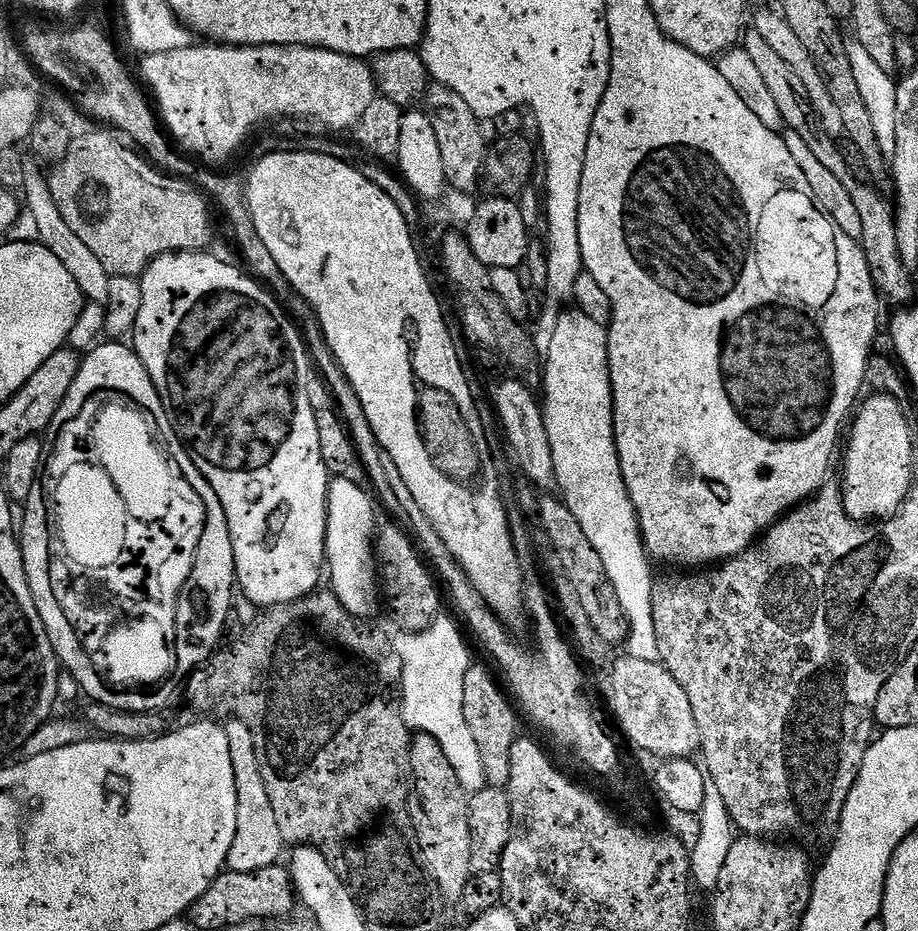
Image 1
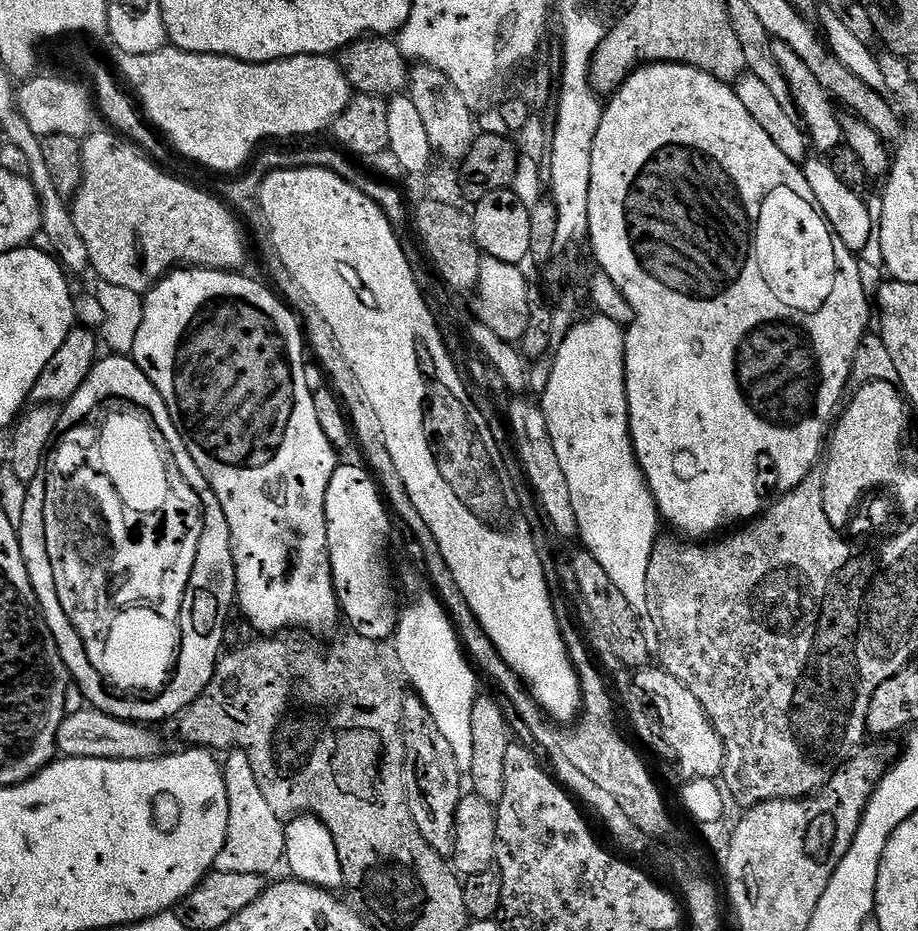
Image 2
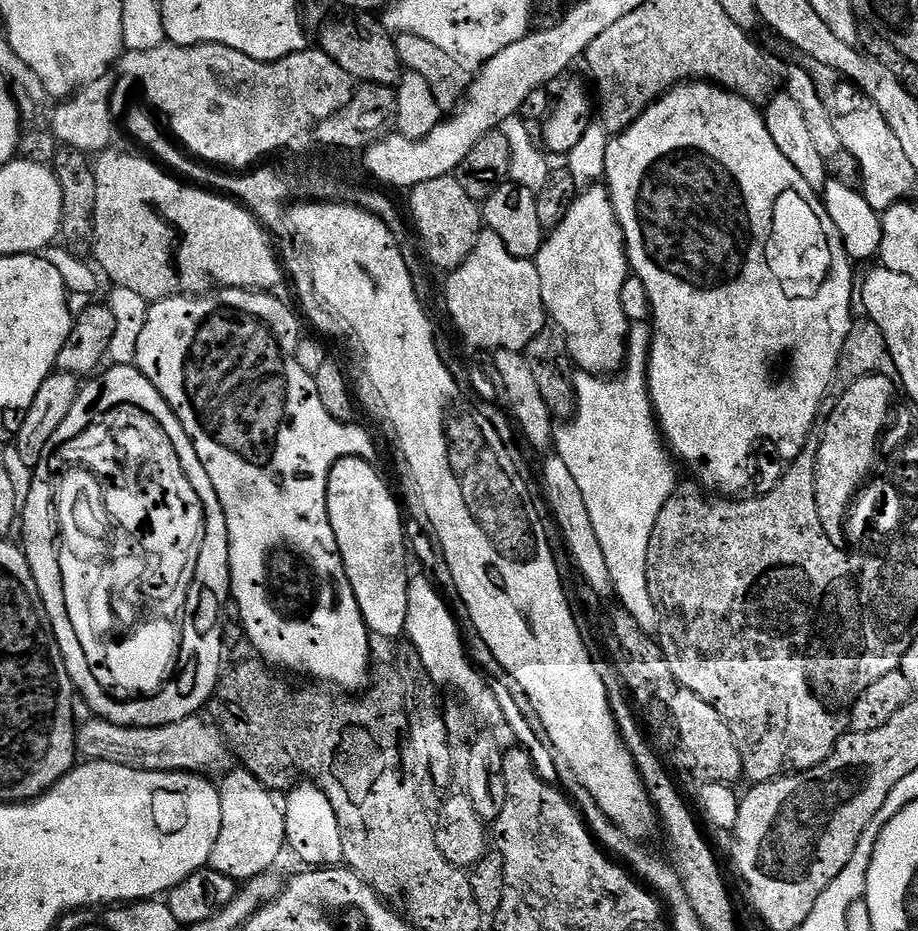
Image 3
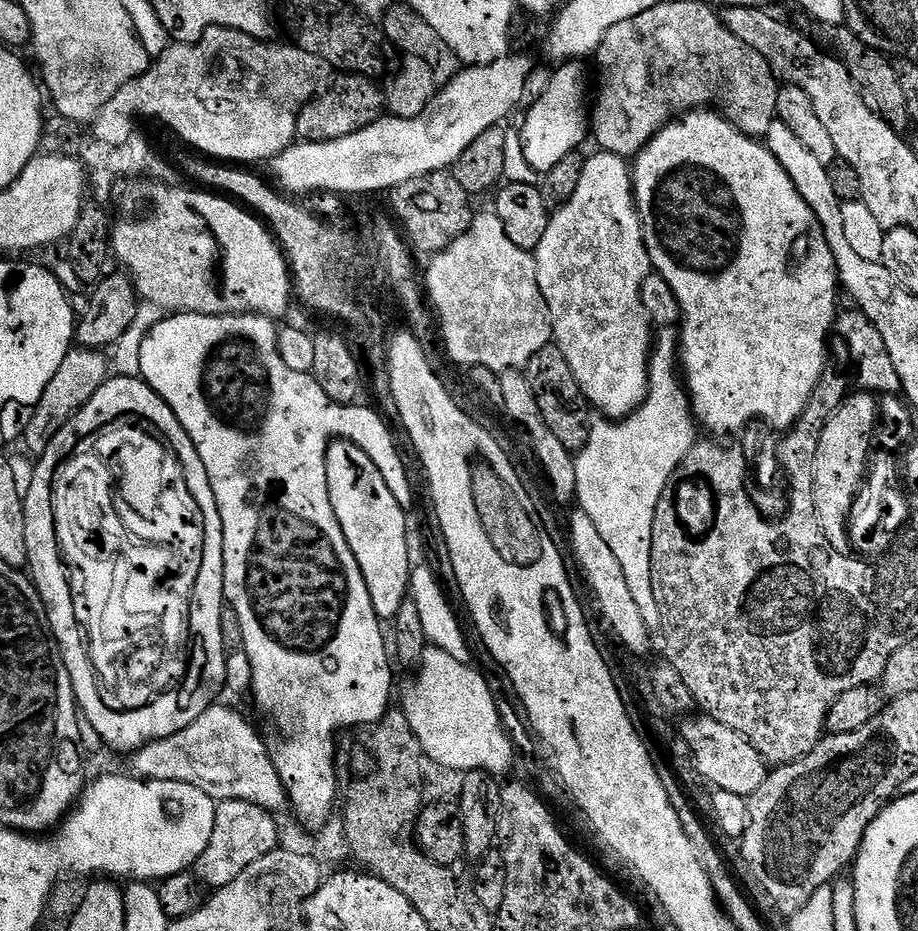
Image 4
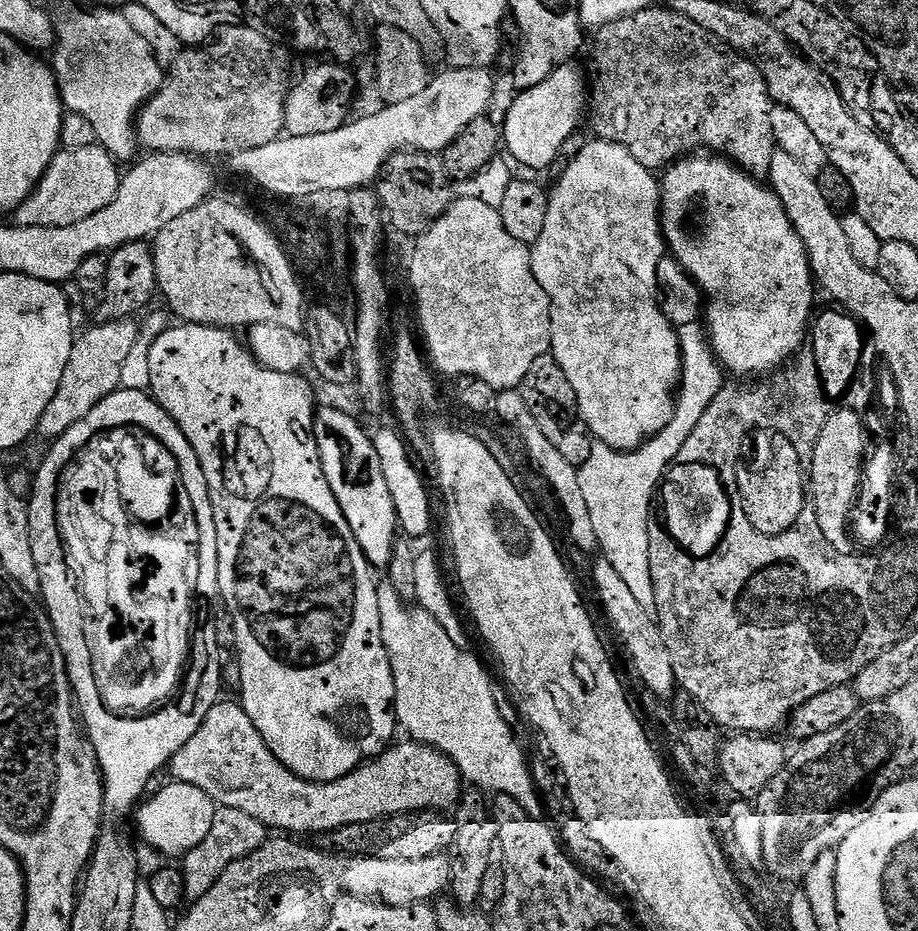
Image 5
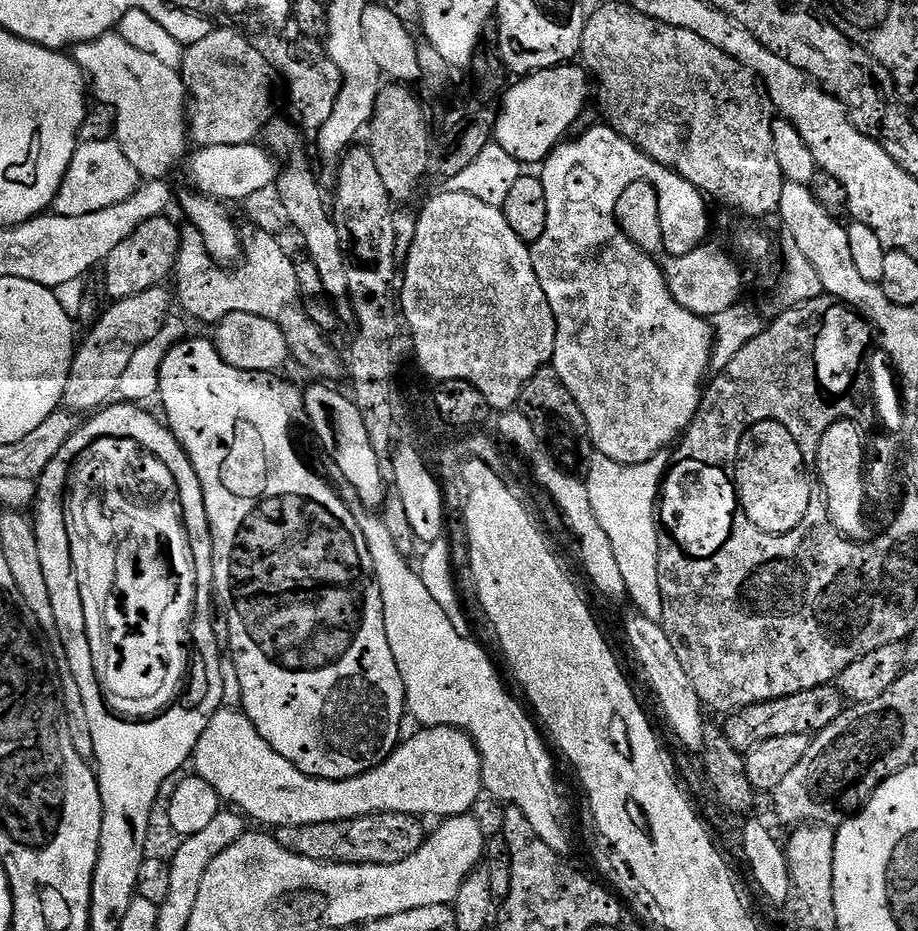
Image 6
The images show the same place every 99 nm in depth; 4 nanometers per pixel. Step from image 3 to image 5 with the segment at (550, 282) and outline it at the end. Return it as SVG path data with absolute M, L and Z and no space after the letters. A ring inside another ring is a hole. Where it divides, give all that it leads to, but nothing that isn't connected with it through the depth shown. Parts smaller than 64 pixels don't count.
M599 138L589 139L588 145L580 154L563 165L564 173L560 181L550 188L548 209L546 210L546 227L542 229L542 238L531 245L532 269L534 278L538 278L538 286L546 290L546 298L550 298L552 307L552 346L550 355L562 366L566 378L570 378L570 386L574 386L574 394L578 394L578 406L582 418L586 422L588 431L599 443L606 444L620 451L631 451L639 448L650 436L661 432L670 422L674 407L674 393L680 383L680 334L677 325L666 318L660 308L660 301L656 291L656 270L654 255L659 248L665 247L664 237L660 231L660 180L653 169L642 166L634 158L634 154L627 152L609 140Z

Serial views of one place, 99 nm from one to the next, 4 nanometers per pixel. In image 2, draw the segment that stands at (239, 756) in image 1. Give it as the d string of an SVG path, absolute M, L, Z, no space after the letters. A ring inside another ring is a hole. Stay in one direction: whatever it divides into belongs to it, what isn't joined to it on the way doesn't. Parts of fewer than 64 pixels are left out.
M239 750L229 751L228 754L228 757L223 757L222 767L224 769L228 805L230 806L230 818L226 830L226 842L218 854L214 868L217 872L258 874L267 877L268 872L274 871L279 864L281 867L284 860L284 829L286 824L281 816L274 814L274 810L270 810L270 805L266 803L266 797L262 795L262 786L258 786L258 778L254 778L254 766L250 766L250 758L246 758L246 754Z

